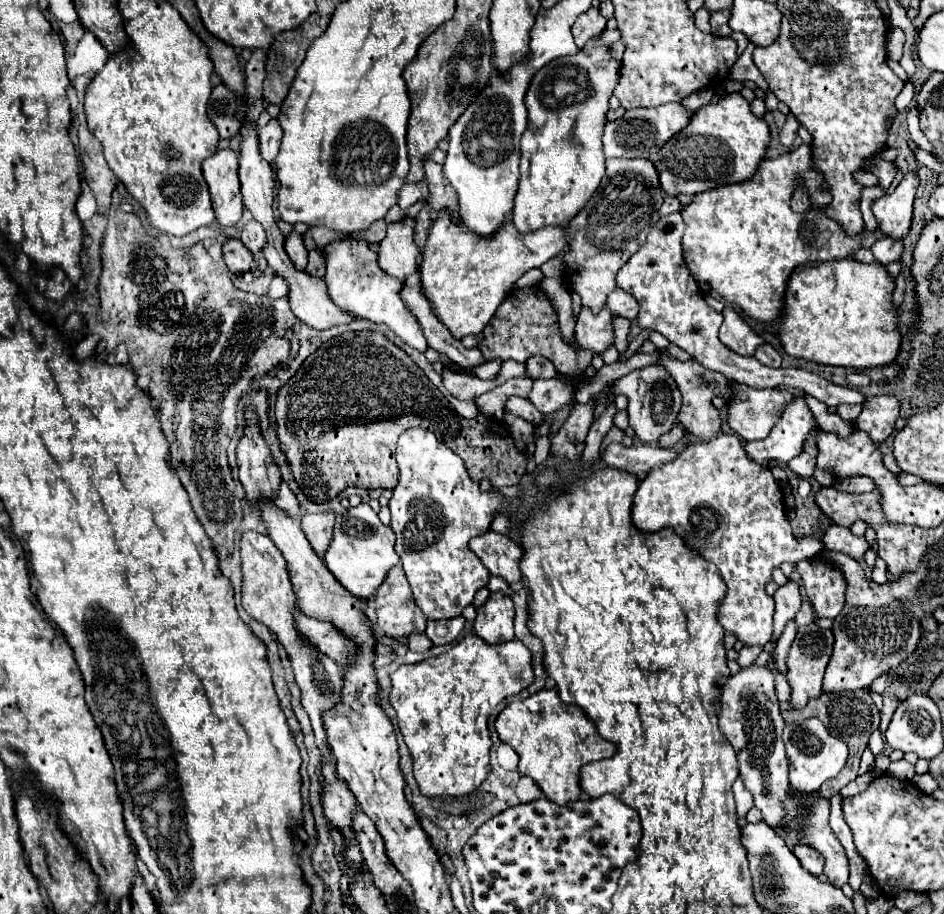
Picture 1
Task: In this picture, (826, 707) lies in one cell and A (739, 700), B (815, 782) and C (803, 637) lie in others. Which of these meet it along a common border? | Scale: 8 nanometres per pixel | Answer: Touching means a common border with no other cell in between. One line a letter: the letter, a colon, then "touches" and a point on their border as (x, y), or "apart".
A: touches (782, 718)
B: touches (834, 737)
C: touches (808, 702)

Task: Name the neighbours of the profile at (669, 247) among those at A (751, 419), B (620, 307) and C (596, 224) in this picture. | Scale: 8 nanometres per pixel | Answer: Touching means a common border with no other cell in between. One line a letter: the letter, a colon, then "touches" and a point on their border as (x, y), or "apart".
A: touches (760, 388)
B: touches (633, 298)
C: touches (630, 256)

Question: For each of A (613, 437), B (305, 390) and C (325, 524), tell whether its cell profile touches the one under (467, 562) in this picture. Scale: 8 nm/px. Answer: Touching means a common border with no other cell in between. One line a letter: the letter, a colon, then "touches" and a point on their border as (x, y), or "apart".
A: apart
B: touches (441, 442)
C: apart

